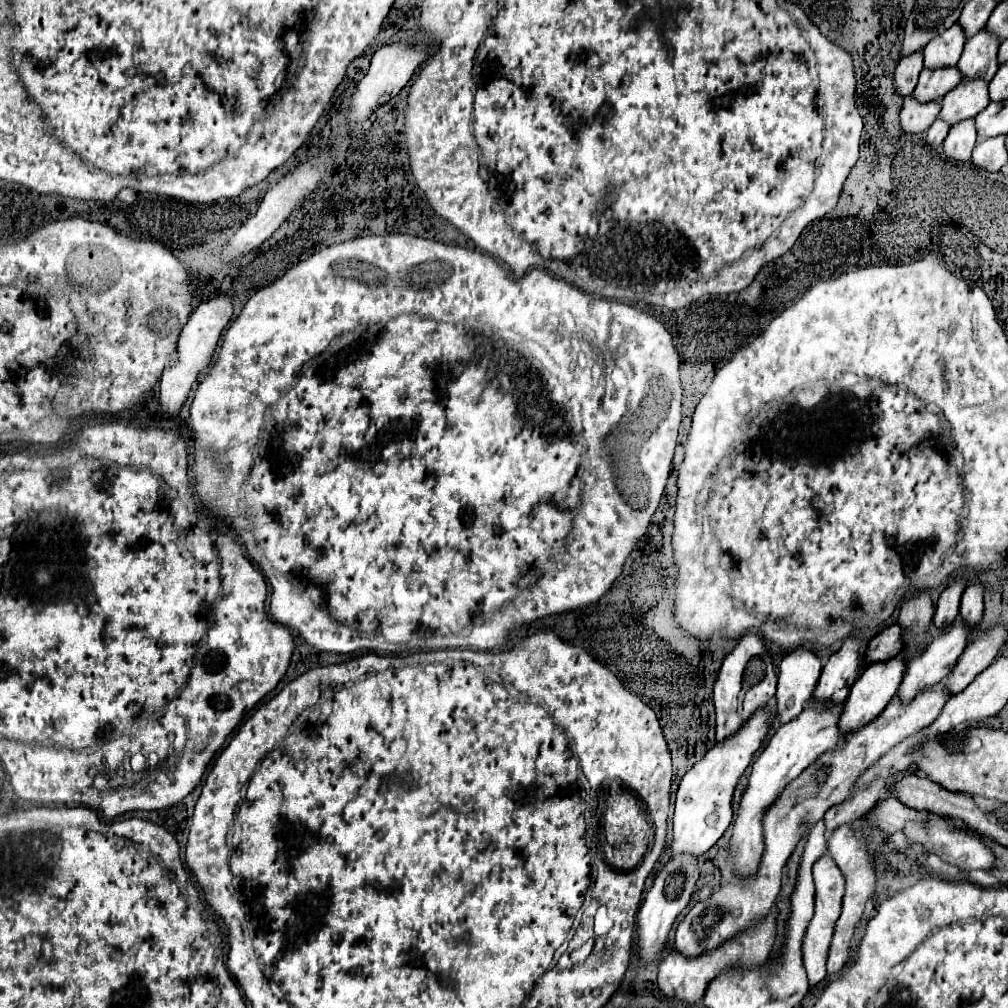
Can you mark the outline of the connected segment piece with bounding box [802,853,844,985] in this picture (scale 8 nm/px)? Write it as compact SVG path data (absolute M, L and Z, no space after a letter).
M826 853L814 863L814 883L816 883L816 913L808 925L802 953L804 953L804 967L808 973L810 985L820 983L826 977L826 959L828 959L828 947L832 943L832 931L836 927L836 919L840 917L842 907L842 895L844 895L844 877L842 871L836 867L834 859Z

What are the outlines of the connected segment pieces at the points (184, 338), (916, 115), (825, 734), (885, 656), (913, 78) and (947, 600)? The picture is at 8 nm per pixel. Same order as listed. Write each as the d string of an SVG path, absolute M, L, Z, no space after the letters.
M220 295L216 299L200 303L200 307L192 313L192 317L186 323L186 327L180 335L180 341L178 341L178 363L176 363L176 367L166 369L162 379L160 379L160 405L168 417L176 417L180 413L184 401L188 399L188 393L190 393L194 381L200 377L202 371L206 371L212 365L214 349L218 345L222 329L232 319L232 311L234 309L232 309L230 297Z
M912 97L904 99L904 107L900 111L900 125L902 131L908 135L920 135L924 133L934 119L938 117L940 111L940 103L932 101L932 103L918 103Z
M810 701L796 719L792 719L776 729L774 737L770 739L770 743L766 745L762 755L752 765L750 783L740 799L740 807L736 813L732 839L730 839L730 851L738 855L734 859L736 875L740 875L740 877L756 875L760 857L764 853L762 819L764 819L768 807L772 807L774 799L778 799L778 795L784 791L784 787L788 783L792 783L808 765L812 765L820 755L824 755L824 751L830 751L832 747L836 747L836 743L840 741L840 735L842 735L838 729L840 711L842 711L842 703L830 707L824 703Z
M890 625L890 627L882 629L882 631L868 643L866 657L864 657L864 665L888 661L888 659L896 657L898 653L902 653L902 649L904 649L902 631L900 631L898 625Z
M914 53L914 55L908 55L906 59L900 59L900 63L894 71L894 87L902 97L906 97L914 91L922 67L924 67L922 53Z
M956 581L954 585L946 587L946 591L940 595L938 605L936 605L936 613L934 613L934 625L938 629L944 629L956 621L962 591L964 591L964 583Z

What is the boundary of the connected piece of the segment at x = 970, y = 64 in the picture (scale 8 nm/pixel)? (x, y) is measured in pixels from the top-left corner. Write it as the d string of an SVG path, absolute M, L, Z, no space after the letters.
M986 29L968 39L964 45L964 53L956 65L958 71L962 71L962 79L984 79L990 83L994 73L998 71L998 47L998 39L994 39Z

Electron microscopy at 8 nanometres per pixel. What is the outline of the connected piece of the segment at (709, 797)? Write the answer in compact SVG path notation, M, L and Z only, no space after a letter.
M766 705L756 711L752 719L724 743L716 743L714 749L706 753L680 781L676 793L676 811L674 811L674 831L672 831L672 855L704 855L728 829L732 821L732 793L734 787L748 767L752 755L762 747L762 741L776 719L774 705Z

